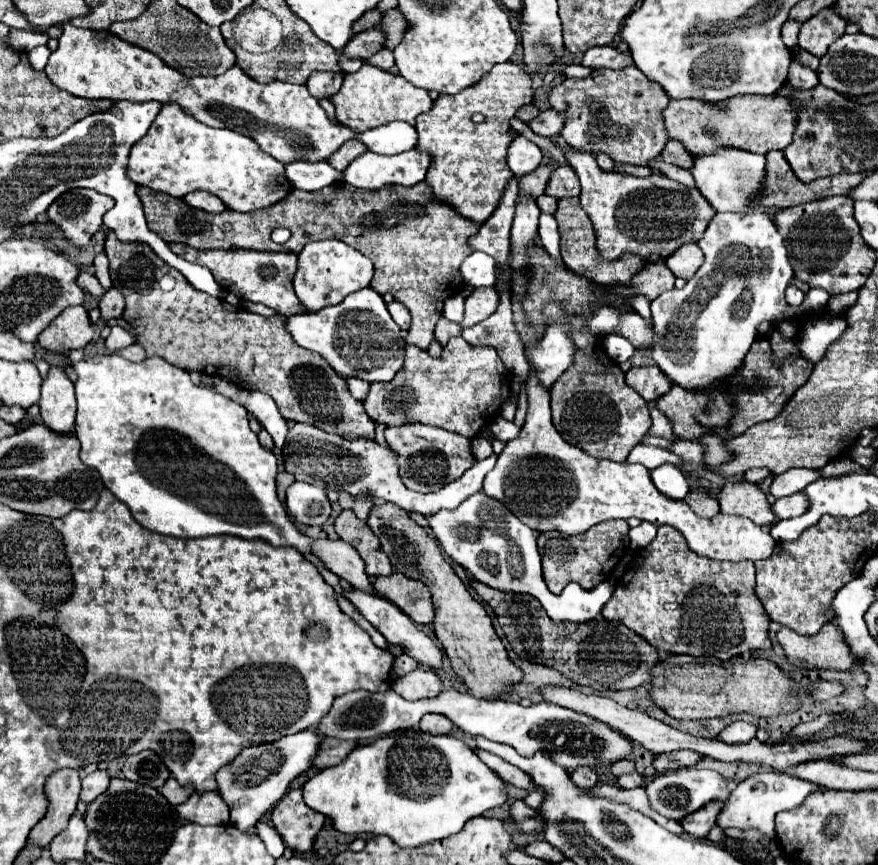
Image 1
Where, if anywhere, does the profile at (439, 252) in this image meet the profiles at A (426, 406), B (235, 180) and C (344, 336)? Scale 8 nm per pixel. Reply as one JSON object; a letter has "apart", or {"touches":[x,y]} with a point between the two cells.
{"A":{"touches":[417,346]},"B":{"touches":[259,208]},"C":{"touches":[376,290]}}

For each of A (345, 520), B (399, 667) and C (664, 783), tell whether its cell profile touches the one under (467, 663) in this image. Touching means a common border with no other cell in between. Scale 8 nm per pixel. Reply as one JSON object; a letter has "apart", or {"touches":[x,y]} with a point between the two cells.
{"A":{"touches":[381,545]},"B":"apart","C":"apart"}

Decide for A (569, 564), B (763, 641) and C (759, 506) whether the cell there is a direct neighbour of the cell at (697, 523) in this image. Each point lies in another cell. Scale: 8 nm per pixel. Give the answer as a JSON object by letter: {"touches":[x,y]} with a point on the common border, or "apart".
{"A":{"touches":[581,532]},"B":{"touches":[702,554]},"C":{"touches":[742,516]}}

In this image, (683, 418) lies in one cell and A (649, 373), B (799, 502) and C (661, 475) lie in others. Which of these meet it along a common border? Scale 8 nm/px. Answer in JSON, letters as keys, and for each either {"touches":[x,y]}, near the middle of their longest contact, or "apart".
{"A":{"touches":[665,393]},"B":"apart","C":"apart"}

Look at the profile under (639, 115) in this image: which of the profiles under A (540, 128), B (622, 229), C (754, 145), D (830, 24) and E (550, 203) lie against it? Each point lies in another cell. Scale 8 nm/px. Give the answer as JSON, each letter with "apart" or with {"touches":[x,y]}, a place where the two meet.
{"A":{"touches":[563,120]},"B":{"touches":[577,150]},"C":{"touches":[664,120]},"D":"apart","E":"apart"}

